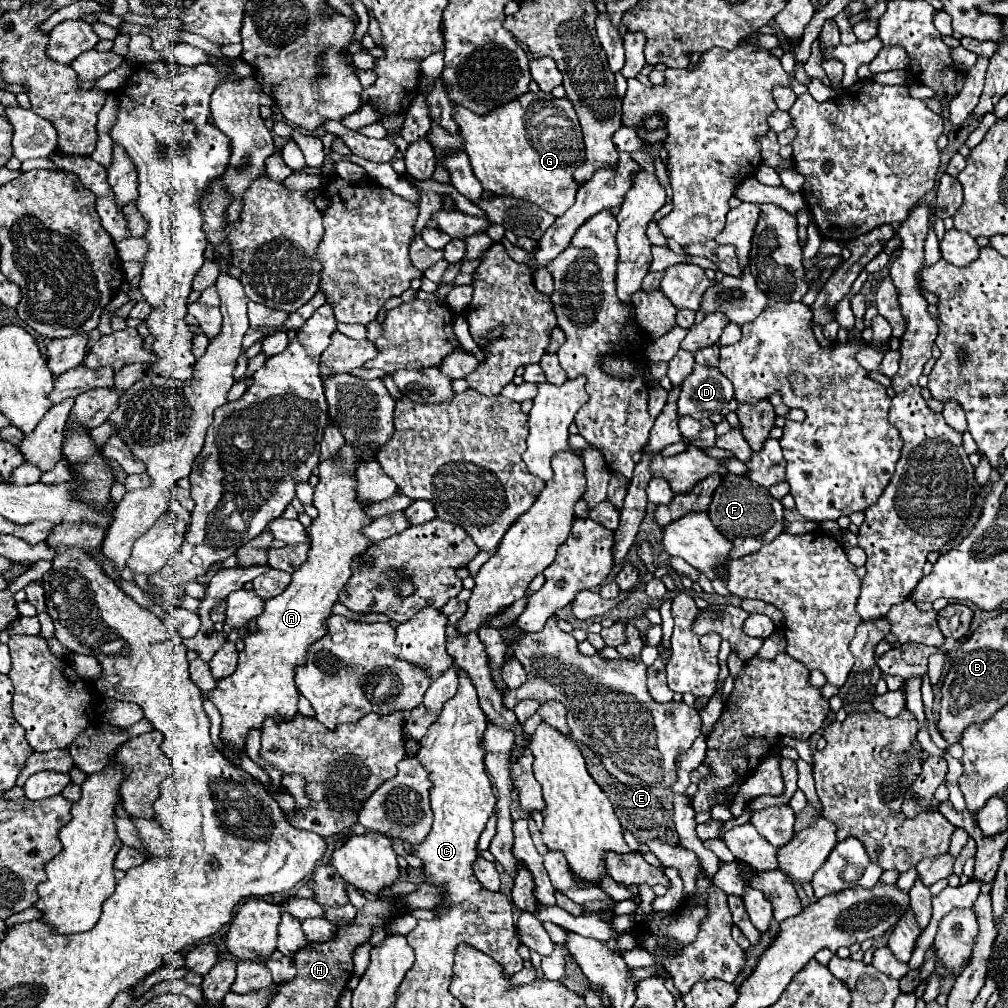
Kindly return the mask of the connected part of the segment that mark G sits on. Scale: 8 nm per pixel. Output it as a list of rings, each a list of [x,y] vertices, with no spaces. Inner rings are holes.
[[[527,92],[489,114],[475,114],[465,106],[453,108],[453,120],[463,136],[473,174],[495,196],[515,196],[535,202],[553,216],[561,216],[575,202],[575,160],[585,160],[583,134],[567,98]]]

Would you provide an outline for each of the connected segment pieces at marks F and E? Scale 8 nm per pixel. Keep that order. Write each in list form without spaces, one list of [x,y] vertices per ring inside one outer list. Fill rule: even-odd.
[[[729,474],[723,478],[721,486],[715,490],[711,506],[709,506],[709,518],[719,528],[721,534],[725,534],[733,542],[731,558],[741,558],[745,554],[751,554],[765,542],[771,542],[777,534],[783,532],[783,510],[781,502],[775,500],[767,488],[757,486],[747,476],[735,476]]]
[[[549,618],[545,628],[535,634],[521,634],[517,638],[515,656],[527,670],[529,680],[519,690],[507,690],[503,694],[505,708],[513,710],[515,704],[521,700],[531,699],[539,702],[557,700],[563,702],[567,708],[567,722],[571,728],[571,738],[583,746],[585,750],[593,750],[609,774],[607,780],[595,780],[611,804],[615,808],[623,810],[623,816],[619,816],[621,826],[635,834],[635,838],[645,844],[649,840],[669,842],[677,844],[677,832],[673,826],[673,806],[671,806],[671,786],[677,780],[675,772],[675,758],[679,752],[685,752],[693,740],[701,734],[701,718],[699,712],[685,702],[667,702],[659,704],[655,702],[647,692],[647,666],[643,662],[631,662],[631,660],[607,660],[599,654],[595,656],[583,656],[577,650],[577,642],[571,634],[565,634],[557,628],[557,618]],[[563,670],[567,670],[567,678],[563,678]]]

